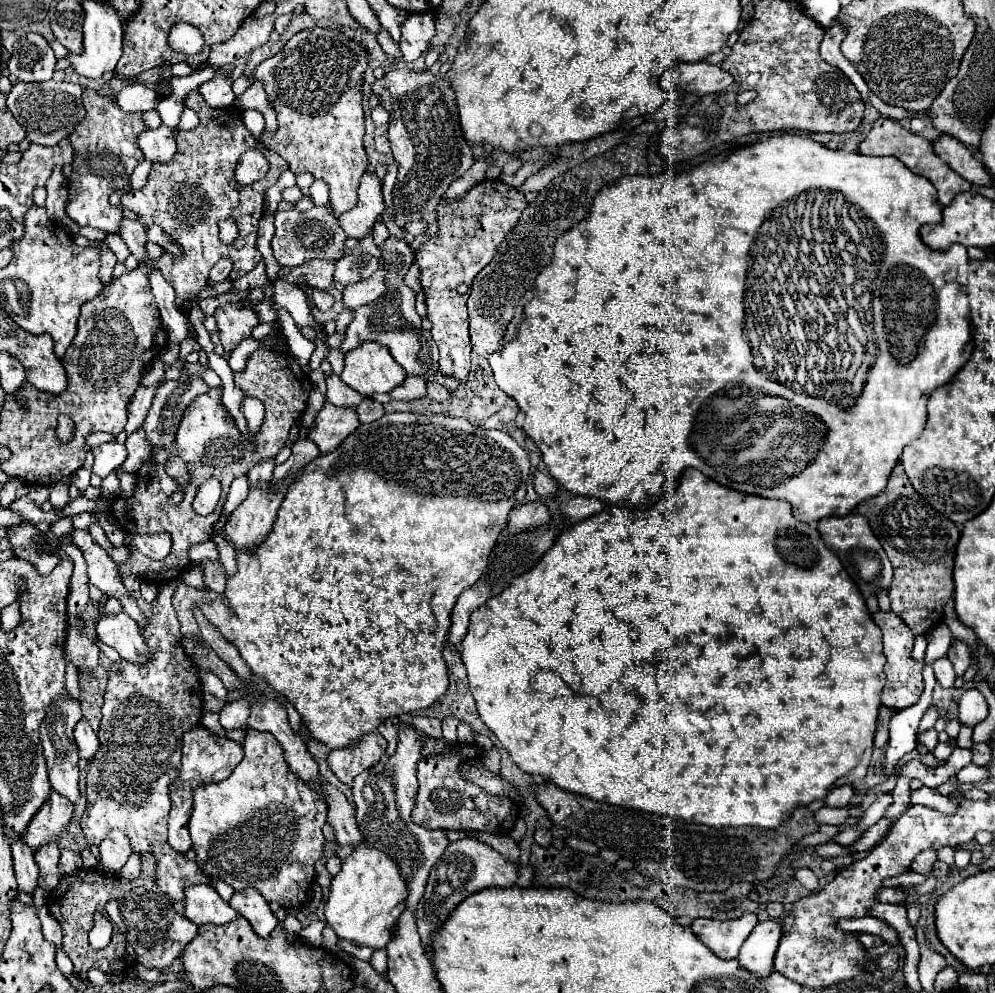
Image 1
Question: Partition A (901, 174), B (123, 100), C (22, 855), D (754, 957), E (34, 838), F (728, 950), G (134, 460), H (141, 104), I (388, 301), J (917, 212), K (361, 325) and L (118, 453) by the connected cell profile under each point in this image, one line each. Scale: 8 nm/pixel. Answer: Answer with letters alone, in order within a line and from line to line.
A J
B H
C
D
E
F
G
I K
L

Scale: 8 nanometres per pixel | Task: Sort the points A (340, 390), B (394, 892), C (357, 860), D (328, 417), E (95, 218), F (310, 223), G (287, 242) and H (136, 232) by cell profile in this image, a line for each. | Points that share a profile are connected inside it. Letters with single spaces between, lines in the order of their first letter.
A
B C
D
E
F G
H

